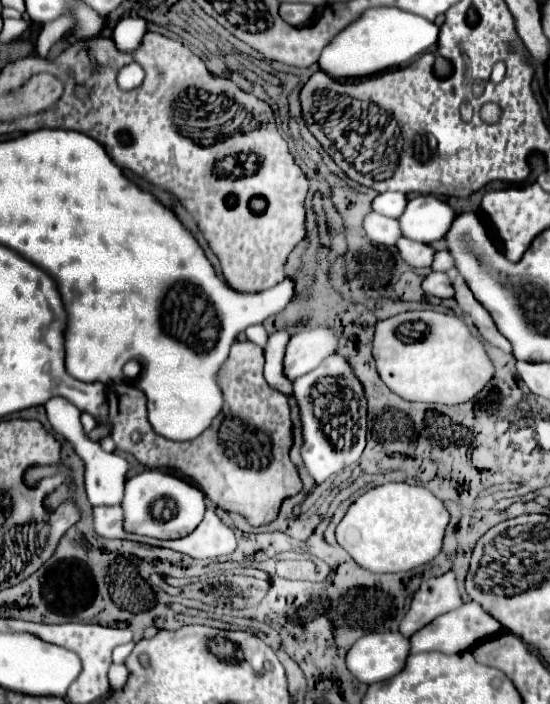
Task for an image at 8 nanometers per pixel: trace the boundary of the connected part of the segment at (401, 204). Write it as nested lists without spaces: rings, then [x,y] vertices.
[[[384,192],[372,200],[372,212],[378,212],[382,216],[398,218],[402,214],[402,208],[406,208],[406,196],[400,192]]]

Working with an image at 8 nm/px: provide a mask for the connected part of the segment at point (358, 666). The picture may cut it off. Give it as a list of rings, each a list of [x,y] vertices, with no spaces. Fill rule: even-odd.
[[[368,632],[346,654],[346,668],[364,684],[388,680],[404,668],[410,644],[400,632]]]

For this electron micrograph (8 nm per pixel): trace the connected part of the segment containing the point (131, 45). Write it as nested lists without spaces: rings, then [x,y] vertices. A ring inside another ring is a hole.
[[[122,18],[114,28],[112,40],[120,50],[136,50],[144,32],[146,22],[142,18]]]

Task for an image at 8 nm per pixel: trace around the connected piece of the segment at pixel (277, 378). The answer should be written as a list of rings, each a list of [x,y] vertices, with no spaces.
[[[276,332],[270,336],[268,346],[264,348],[264,376],[268,384],[280,390],[282,394],[292,394],[292,382],[286,380],[286,376],[282,374],[282,358],[284,358],[284,348],[288,338],[290,338],[288,332]]]

